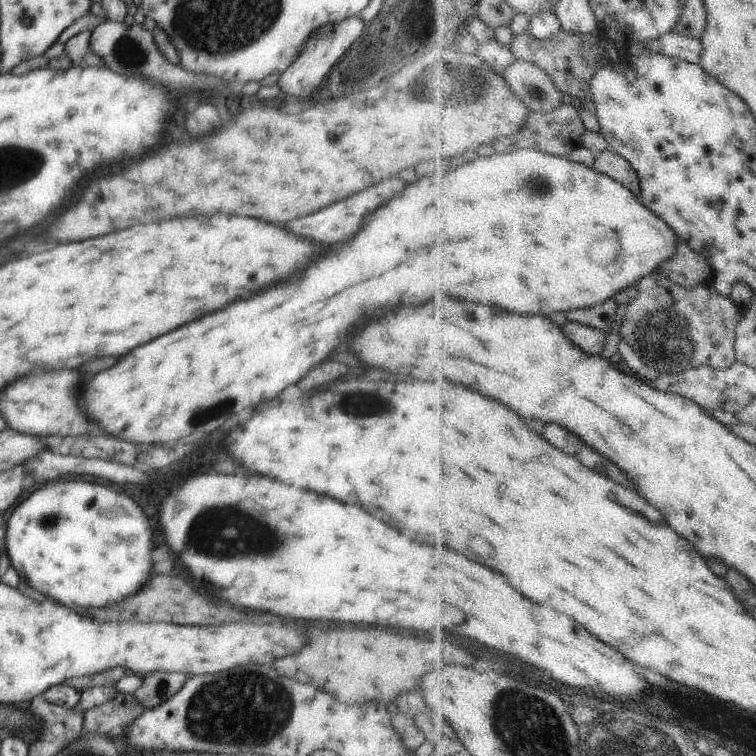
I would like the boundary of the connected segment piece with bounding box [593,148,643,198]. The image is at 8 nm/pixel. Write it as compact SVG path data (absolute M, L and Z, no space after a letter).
M609 148L607 151L599 153L593 167L597 171L618 179L622 184L630 187L638 198L642 198L643 188L639 172L633 162L630 162L630 159L627 159L621 152Z

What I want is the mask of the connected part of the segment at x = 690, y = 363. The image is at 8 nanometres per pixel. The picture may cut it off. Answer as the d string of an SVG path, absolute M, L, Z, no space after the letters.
M658 271L640 282L638 298L629 304L620 334L650 368L662 375L705 364L728 369L738 361L736 328L742 318L744 313L733 297L723 295L716 286L684 288Z

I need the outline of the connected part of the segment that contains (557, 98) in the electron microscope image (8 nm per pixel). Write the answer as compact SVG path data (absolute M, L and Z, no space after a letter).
M517 59L505 78L534 112L552 112L564 105L565 92L556 86L554 78L546 70L534 62Z

